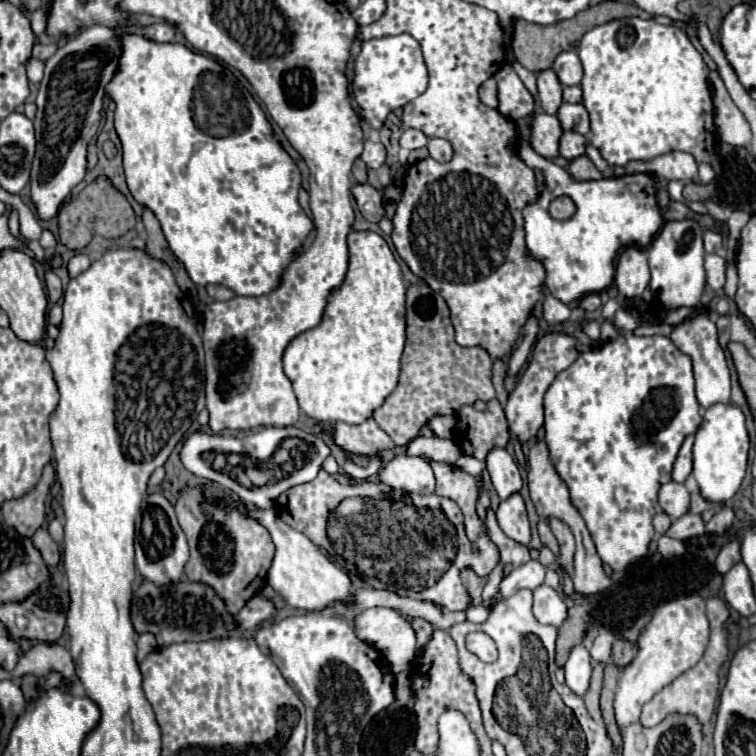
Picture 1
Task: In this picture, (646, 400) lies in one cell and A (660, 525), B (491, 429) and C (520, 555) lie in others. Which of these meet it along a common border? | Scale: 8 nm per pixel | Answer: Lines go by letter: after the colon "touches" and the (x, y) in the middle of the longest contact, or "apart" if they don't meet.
A: touches (652, 522)
B: apart
C: apart

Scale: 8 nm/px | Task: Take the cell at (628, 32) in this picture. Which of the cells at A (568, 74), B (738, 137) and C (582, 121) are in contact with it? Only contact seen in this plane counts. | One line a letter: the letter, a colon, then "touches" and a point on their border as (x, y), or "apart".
A: touches (581, 64)
B: touches (713, 106)
C: touches (588, 117)

